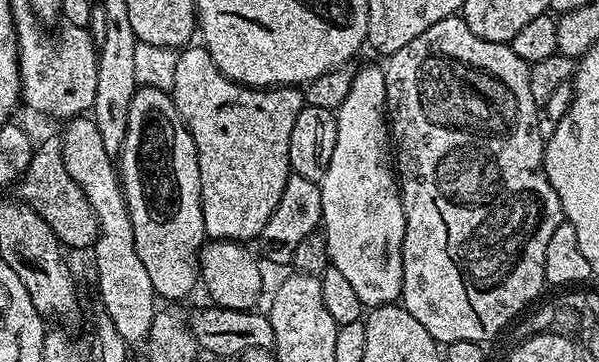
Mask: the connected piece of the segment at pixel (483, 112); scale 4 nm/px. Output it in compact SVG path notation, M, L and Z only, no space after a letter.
M454 16L454 17L451 17L451 18L444 18L444 19L443 19L443 20L439 20L439 24L431 24L431 28L427 28L427 32L423 32L423 33L422 33L422 34L420 34L420 35L419 35L419 36L415 36L415 40L411 40L411 44L403 44L403 48L399 48L399 52L395 52L395 53L394 53L394 54L390 54L390 55L388 55L388 58L387 58L387 61L386 61L386 62L389 62L389 63L387 63L387 64L386 64L386 63L384 63L384 66L383 66L383 69L384 69L384 71L385 71L385 108L386 108L386 111L387 111L387 125L388 125L388 127L389 127L389 129L390 129L390 131L391 131L391 142L392 142L392 145L393 145L393 146L394 146L394 147L395 147L395 170L396 170L396 173L397 173L397 174L398 174L398 175L399 175L399 193L400 193L400 195L401 195L401 203L402 203L402 204L403 204L403 212L404 212L404 213L405 213L405 235L404 235L404 236L403 236L403 288L402 288L402 289L401 289L401 297L400 297L400 299L399 299L399 302L400 302L400 305L402 305L402 306L404 306L404 307L405 307L405 310L406 310L406 311L407 311L407 312L411 312L411 316L415 316L415 320L419 320L419 324L423 324L423 328L427 328L427 332L431 332L431 336L432 336L432 337L433 337L433 339L434 339L434 340L435 340L435 341L436 341L436 342L438 342L438 344L448 344L448 343L451 343L451 342L454 342L454 341L455 341L455 340L471 340L471 341L472 341L472 342L480 342L480 343L482 343L482 344L484 344L484 343L486 343L486 342L488 342L488 341L490 341L490 340L493 340L493 339L496 339L496 338L497 338L497 337L498 337L498 335L496 335L496 334L497 334L497 333L499 333L499 332L500 332L500 330L501 330L501 329L503 329L503 328L504 328L504 326L505 326L505 325L506 325L506 326L505 326L505 328L504 328L504 330L505 330L505 329L506 329L506 327L508 327L508 326L509 326L509 325L510 325L510 323L512 323L512 322L513 322L513 321L514 321L514 319L516 319L516 318L517 318L517 317L518 317L518 315L520 315L520 314L521 314L521 313L522 313L522 311L524 311L524 310L525 310L525 309L526 309L526 307L528 307L528 306L529 306L529 305L527 305L527 304L528 304L528 302L529 302L529 301L531 301L531 300L532 300L532 298L537 298L537 297L539 297L539 296L540 296L540 294L541 294L541 289L543 289L543 288L544 288L544 289L546 289L546 286L547 286L547 283L546 283L546 280L545 280L545 269L544 269L544 268L543 268L543 260L547 260L547 243L549 243L549 241L550 241L550 240L551 240L551 235L553 235L553 233L554 233L554 232L555 232L555 228L559 228L559 224L560 224L560 223L561 223L561 221L563 221L563 215L562 215L562 212L561 212L561 201L560 201L560 200L559 200L559 196L558 196L558 195L557 195L557 193L556 193L556 192L555 192L555 188L551 188L551 184L550 184L550 183L549 183L549 181L548 181L548 180L547 180L547 172L546 172L546 171L545 171L545 144L546 144L546 139L545 139L545 138L544 138L544 137L543 137L543 130L542 130L542 134L541 134L541 126L540 126L540 124L539 124L539 123L537 123L537 112L538 112L538 116L539 116L539 106L538 106L538 104L537 104L537 103L536 103L536 102L535 102L535 99L534 99L534 97L533 97L533 96L531 96L531 80L530 80L530 79L529 79L529 70L530 70L530 63L527 63L527 62L524 62L524 61L523 61L523 60L519 60L519 56L515 56L515 52L514 52L514 51L513 51L513 47L512 47L512 45L509 45L509 44L506 44L506 43L503 43L503 42L492 42L492 41L491 41L491 40L483 40L483 39L482 39L482 38L480 38L480 37L479 37L479 36L475 36L475 32L471 32L471 28L467 28L467 24L466 24L466 23L465 23L465 19L464 19L464 17L461 17L461 16Z

